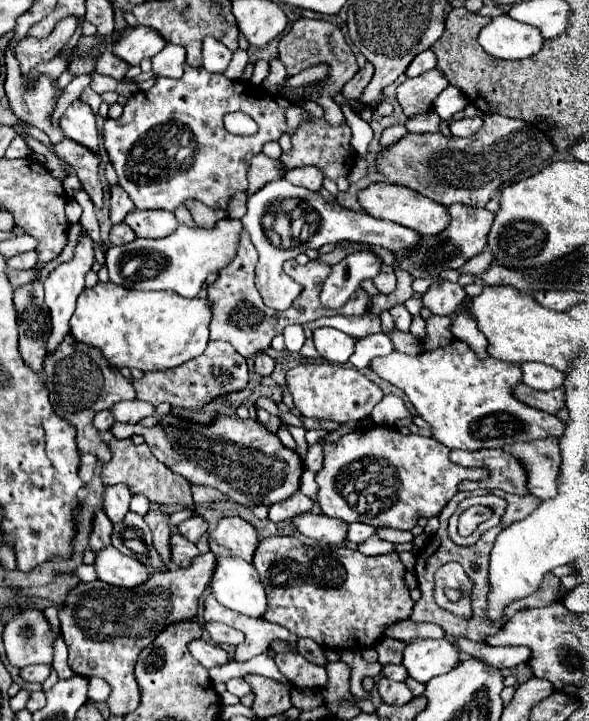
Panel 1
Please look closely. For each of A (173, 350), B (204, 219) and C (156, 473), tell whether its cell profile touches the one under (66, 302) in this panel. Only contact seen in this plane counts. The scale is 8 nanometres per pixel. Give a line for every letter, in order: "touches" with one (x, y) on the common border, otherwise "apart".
A: touches (74, 311)
B: apart
C: apart

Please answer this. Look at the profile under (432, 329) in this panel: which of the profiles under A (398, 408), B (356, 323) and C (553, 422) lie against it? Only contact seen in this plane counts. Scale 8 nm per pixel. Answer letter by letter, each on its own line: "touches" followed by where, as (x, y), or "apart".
A: apart
B: apart
C: touches (438, 347)

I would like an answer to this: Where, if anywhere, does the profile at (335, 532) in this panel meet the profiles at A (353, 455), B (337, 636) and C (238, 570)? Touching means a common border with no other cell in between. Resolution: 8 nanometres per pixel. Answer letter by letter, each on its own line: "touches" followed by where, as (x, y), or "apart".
A: touches (335, 517)
B: touches (328, 544)
C: apart

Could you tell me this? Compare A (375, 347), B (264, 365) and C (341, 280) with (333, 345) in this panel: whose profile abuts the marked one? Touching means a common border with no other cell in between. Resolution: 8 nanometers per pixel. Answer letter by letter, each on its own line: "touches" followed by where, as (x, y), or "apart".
A: touches (353, 351)
B: apart
C: apart

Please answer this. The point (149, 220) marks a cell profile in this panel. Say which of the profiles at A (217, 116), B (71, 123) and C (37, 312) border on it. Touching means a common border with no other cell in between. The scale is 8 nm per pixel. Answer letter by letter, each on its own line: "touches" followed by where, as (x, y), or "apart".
A: touches (155, 209)
B: apart
C: apart

